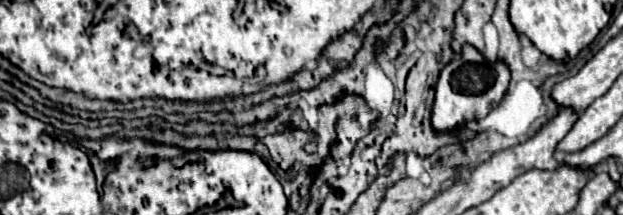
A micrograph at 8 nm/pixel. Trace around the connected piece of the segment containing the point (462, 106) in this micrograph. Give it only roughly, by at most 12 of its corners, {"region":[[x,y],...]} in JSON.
{"region":[[473,46],[439,76],[431,124],[453,132],[485,118],[509,68]]}

